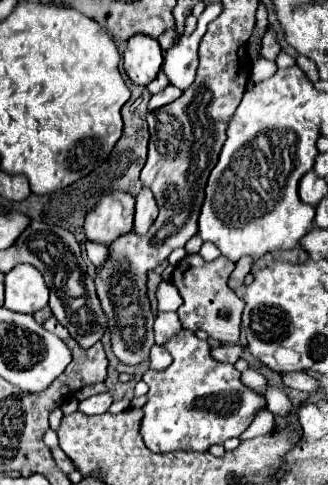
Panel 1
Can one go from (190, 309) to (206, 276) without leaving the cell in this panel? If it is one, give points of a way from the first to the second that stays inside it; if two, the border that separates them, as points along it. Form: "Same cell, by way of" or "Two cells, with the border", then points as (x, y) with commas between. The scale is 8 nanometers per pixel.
Same cell, by way of (193, 293)

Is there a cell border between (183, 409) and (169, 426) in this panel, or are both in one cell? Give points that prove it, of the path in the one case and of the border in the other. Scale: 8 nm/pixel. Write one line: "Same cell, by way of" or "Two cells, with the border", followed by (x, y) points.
Same cell, by way of (169, 418)

